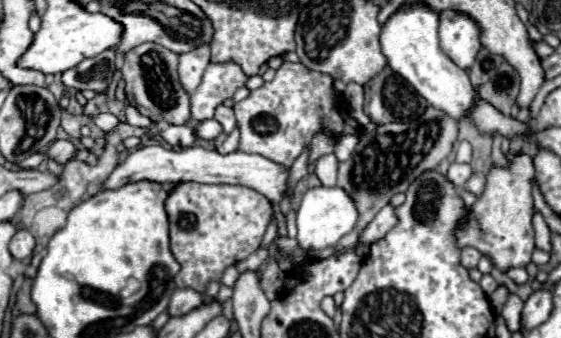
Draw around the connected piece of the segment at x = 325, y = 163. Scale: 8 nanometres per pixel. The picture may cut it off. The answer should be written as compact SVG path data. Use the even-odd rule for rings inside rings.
M334 153L322 155L318 159L318 163L316 163L316 175L322 181L322 185L328 185L328 187L336 185L336 169L338 169L338 161L336 161Z

